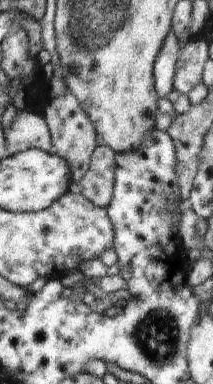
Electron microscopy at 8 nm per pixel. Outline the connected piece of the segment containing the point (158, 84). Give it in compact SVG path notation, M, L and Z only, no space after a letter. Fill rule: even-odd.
M171 31L154 63L154 88L161 99L166 98L167 94L174 90L172 83L179 54L180 45L177 36Z

